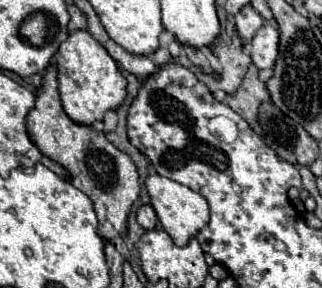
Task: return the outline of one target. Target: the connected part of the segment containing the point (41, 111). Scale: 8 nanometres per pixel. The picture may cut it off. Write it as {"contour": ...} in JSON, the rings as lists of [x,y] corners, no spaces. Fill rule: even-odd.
{"contour":[[[51,64],[41,78],[41,92],[37,94],[33,110],[27,114],[27,132],[47,158],[59,162],[71,172],[71,184],[93,200],[99,220],[99,234],[105,240],[127,234],[127,216],[131,204],[139,198],[139,176],[135,164],[125,152],[117,150],[97,126],[81,126],[65,114],[57,90],[55,64]]]}

